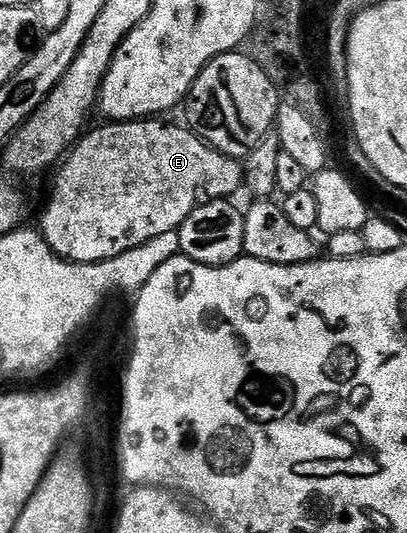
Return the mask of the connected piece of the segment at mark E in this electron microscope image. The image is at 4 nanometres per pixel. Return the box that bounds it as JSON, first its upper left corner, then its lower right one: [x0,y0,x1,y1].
[40,118,244,264]

